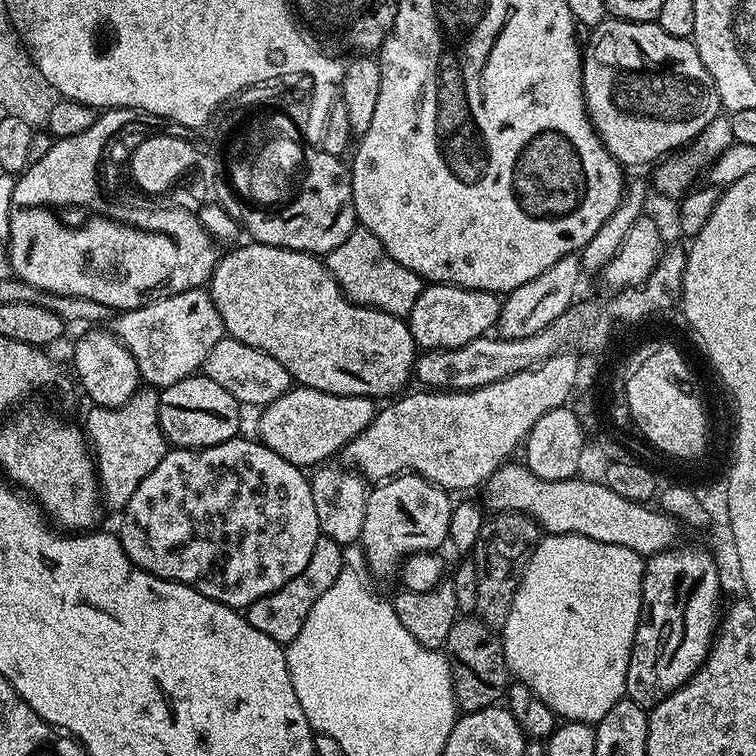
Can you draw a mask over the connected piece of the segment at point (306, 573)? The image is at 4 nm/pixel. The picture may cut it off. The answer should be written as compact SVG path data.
M321 534L314 546L314 554L310 554L310 562L306 562L302 574L290 578L290 582L286 582L286 586L274 590L274 594L270 594L266 598L258 598L258 602L254 602L246 609L250 626L254 626L254 630L266 634L266 638L274 638L274 642L278 642L282 646L286 646L291 640L298 638L298 630L302 630L302 622L306 622L306 614L310 614L314 602L318 602L318 598L322 598L322 594L326 594L326 590L330 590L330 586L334 586L338 574L342 574L342 570L346 567L344 552L345 549L341 544L334 542L329 536Z

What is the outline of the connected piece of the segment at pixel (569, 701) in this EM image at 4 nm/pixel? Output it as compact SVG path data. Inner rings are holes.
M566 534L565 536L545 535L532 551L528 565L524 567L522 578L518 582L518 590L514 594L514 602L510 602L510 614L506 614L506 622L502 629L502 641L505 662L509 673L519 683L530 686L550 710L554 710L561 721L577 720L583 724L595 725L608 713L610 706L625 699L626 670L630 662L630 654L634 646L634 634L640 624L640 614L644 606L642 598L642 582L644 581L645 561L634 550L626 550L626 546L614 546L606 542L598 542L594 538Z

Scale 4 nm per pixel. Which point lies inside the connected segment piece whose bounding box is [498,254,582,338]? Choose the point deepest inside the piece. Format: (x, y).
(536, 304)

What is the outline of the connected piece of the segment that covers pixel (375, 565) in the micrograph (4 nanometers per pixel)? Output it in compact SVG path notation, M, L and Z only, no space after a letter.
M401 474L392 479L377 483L368 493L366 502L366 518L362 526L359 547L364 547L364 556L368 559L368 568L376 576L388 576L397 571L407 556L416 552L435 552L448 539L448 527L450 526L450 514L453 501L448 501L449 493L431 484L415 474Z

